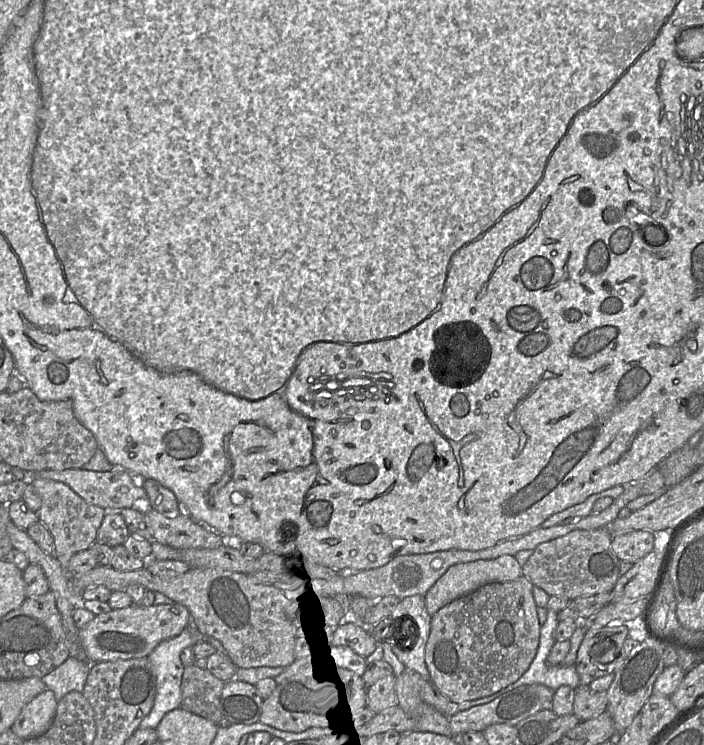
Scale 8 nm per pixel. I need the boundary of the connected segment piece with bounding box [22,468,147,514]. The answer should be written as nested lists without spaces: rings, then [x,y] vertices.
[[[113,468],[110,471],[99,472],[80,469],[67,470],[42,470],[42,471],[25,471],[22,481],[25,484],[31,484],[36,477],[47,478],[62,482],[68,485],[77,495],[86,502],[102,507],[106,512],[120,511],[125,508],[132,508],[134,501],[146,498],[146,492],[141,486],[138,479],[125,469]]]

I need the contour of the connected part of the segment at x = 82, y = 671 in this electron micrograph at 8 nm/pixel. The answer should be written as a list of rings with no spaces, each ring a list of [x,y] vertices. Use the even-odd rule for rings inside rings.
[[[69,656],[60,666],[40,679],[59,701],[71,691],[83,692],[91,664]]]

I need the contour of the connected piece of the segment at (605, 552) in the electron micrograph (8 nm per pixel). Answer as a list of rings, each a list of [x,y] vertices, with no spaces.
[[[607,528],[573,530],[539,544],[522,566],[523,575],[550,596],[574,600],[603,592],[612,592],[619,577],[621,561],[612,550],[612,535]]]

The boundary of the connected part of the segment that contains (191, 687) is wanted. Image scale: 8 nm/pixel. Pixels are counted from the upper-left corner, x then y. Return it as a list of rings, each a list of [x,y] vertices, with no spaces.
[[[195,664],[184,667],[182,682],[181,682],[181,706],[180,707],[184,710],[190,711],[191,713],[201,716],[215,723],[218,726],[230,725],[230,724],[224,724],[223,715],[221,712],[220,698],[221,698],[221,692],[224,687],[224,684],[225,682],[212,675],[206,668],[201,669]]]

